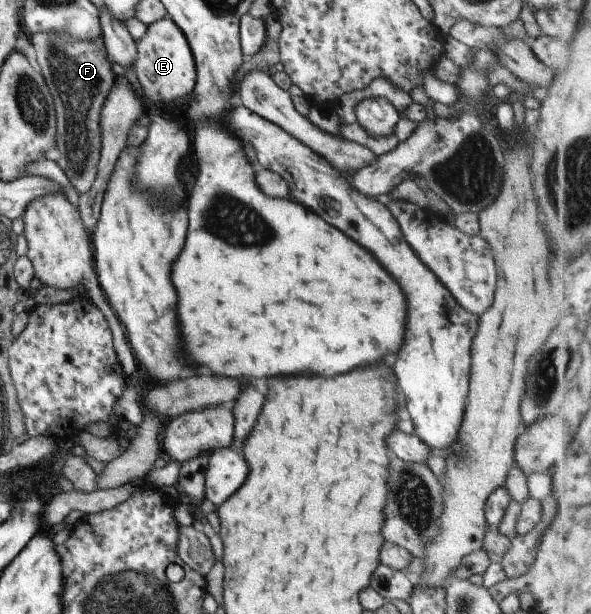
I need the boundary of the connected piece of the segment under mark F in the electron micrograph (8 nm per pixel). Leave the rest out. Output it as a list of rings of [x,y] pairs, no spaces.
[[[58,31],[35,32],[30,36],[35,57],[42,76],[46,81],[56,117],[56,131],[54,139],[54,162],[60,167],[69,183],[77,194],[85,194],[95,181],[97,162],[100,158],[100,135],[98,132],[98,117],[104,99],[111,89],[115,75],[111,72],[111,63],[101,33],[96,38],[79,39],[70,36],[67,32]]]

